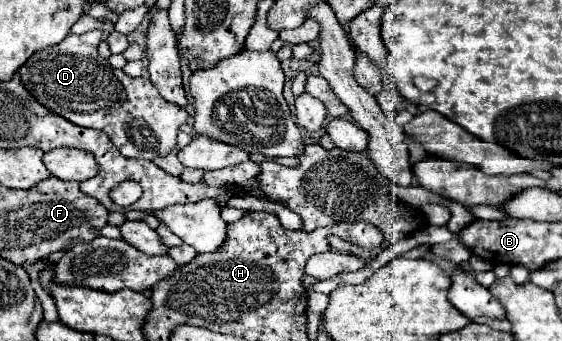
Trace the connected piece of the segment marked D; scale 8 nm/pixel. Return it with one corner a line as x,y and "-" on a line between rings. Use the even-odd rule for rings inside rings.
99,30
81,36
69,34
61,44
35,52
19,68
21,82
47,110
77,126
105,130
123,156
145,160
167,156
177,144
177,132
187,122
187,112
163,100
149,78
131,78
123,70
113,70
97,54
101,36

